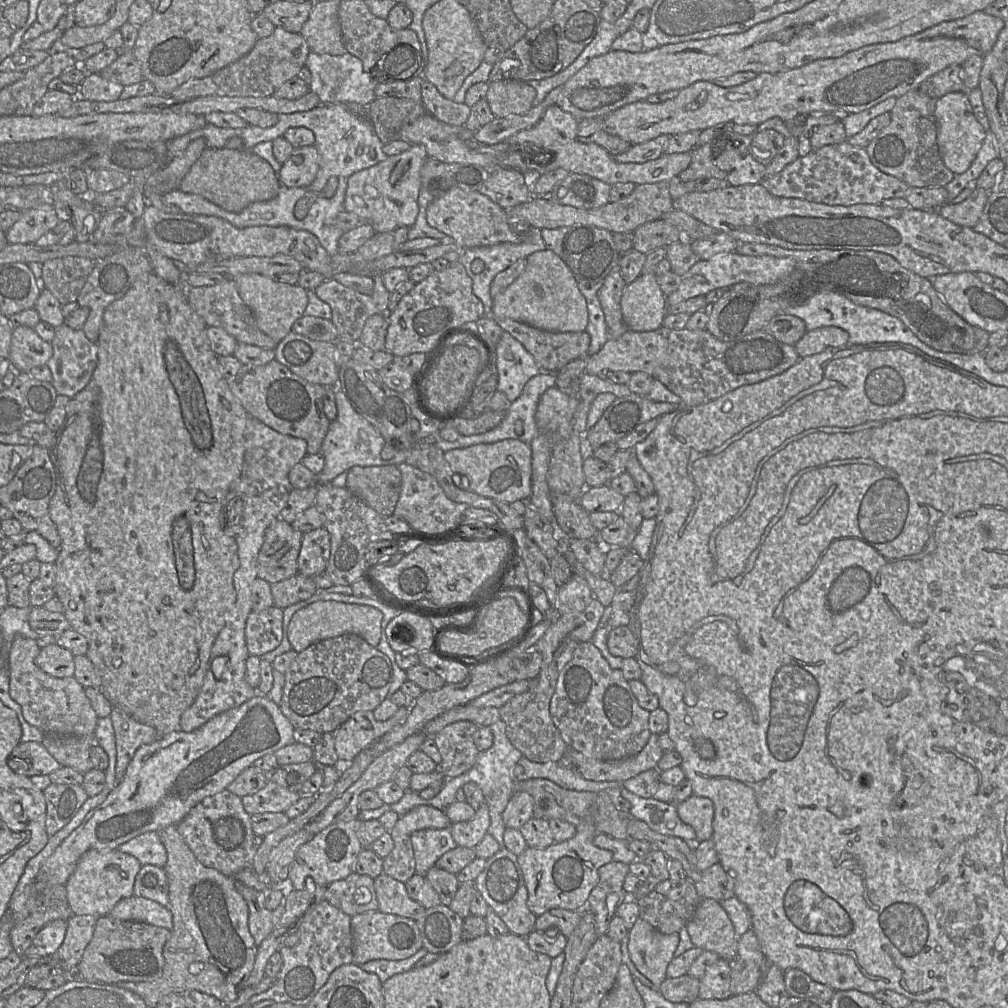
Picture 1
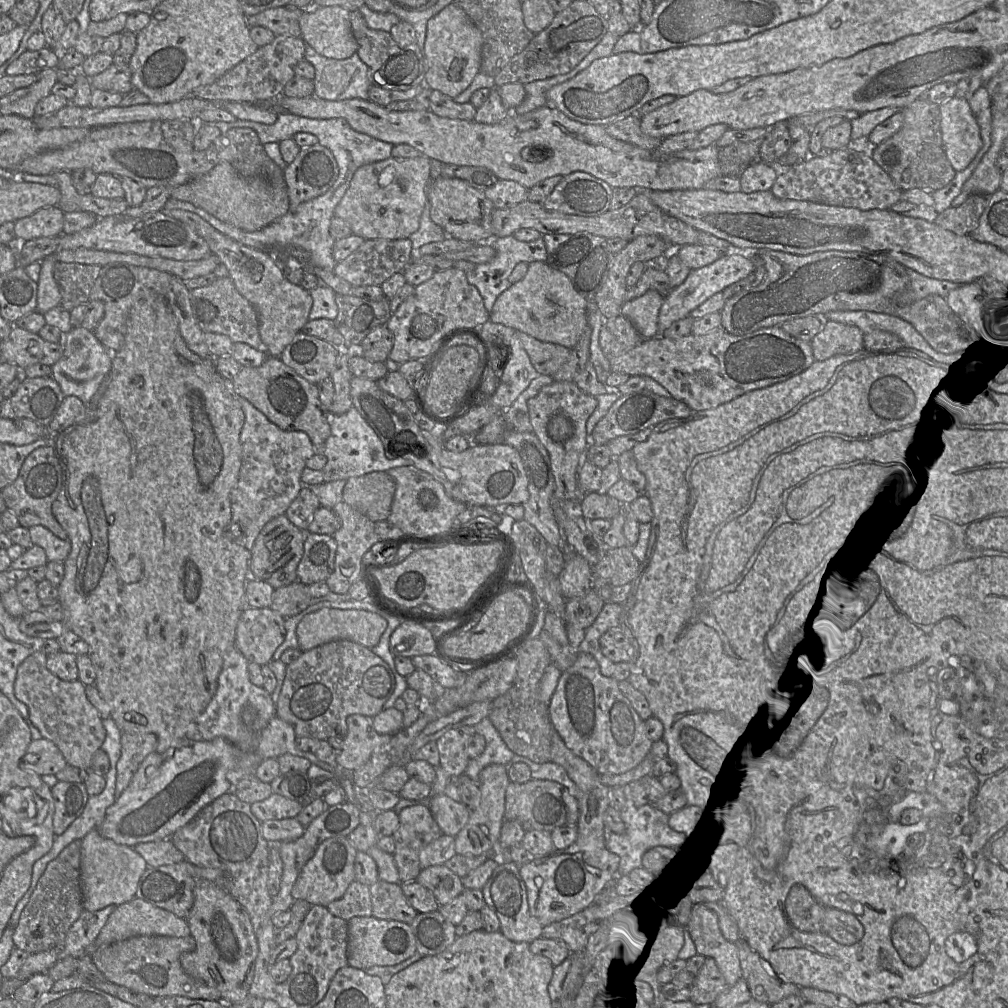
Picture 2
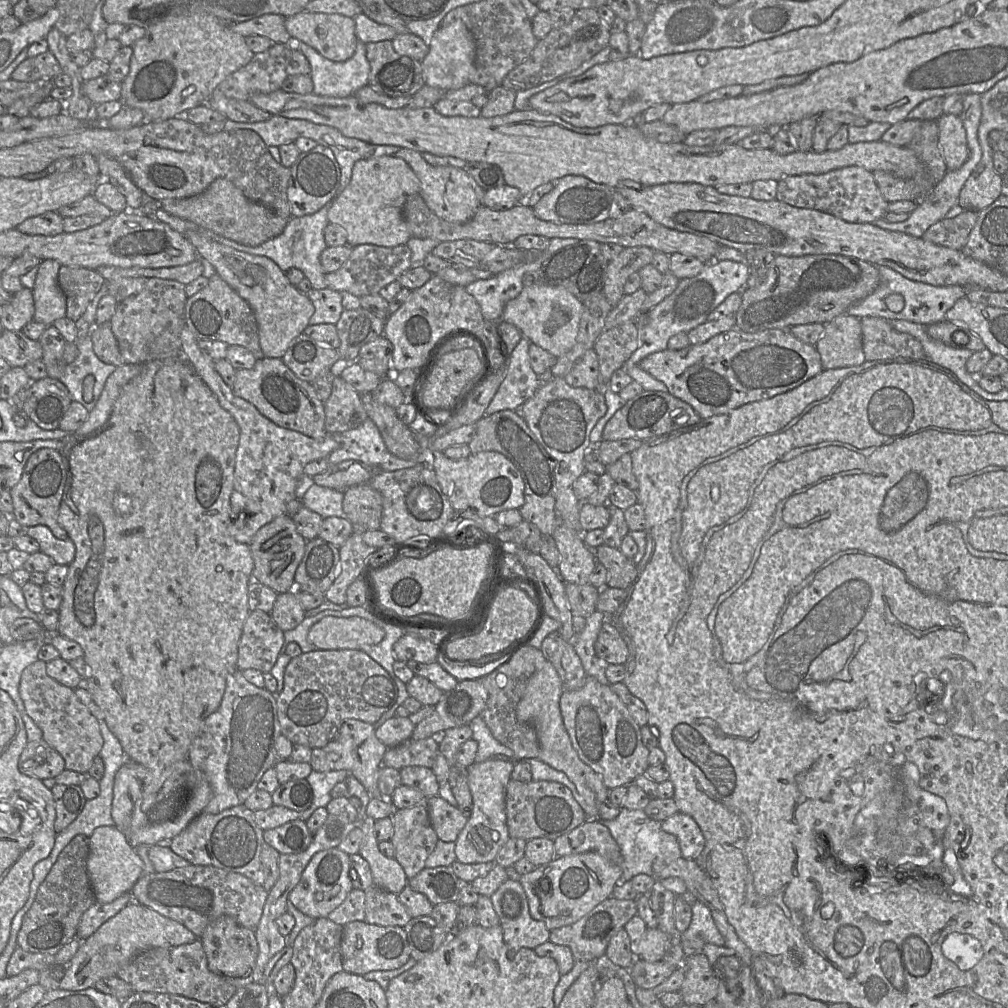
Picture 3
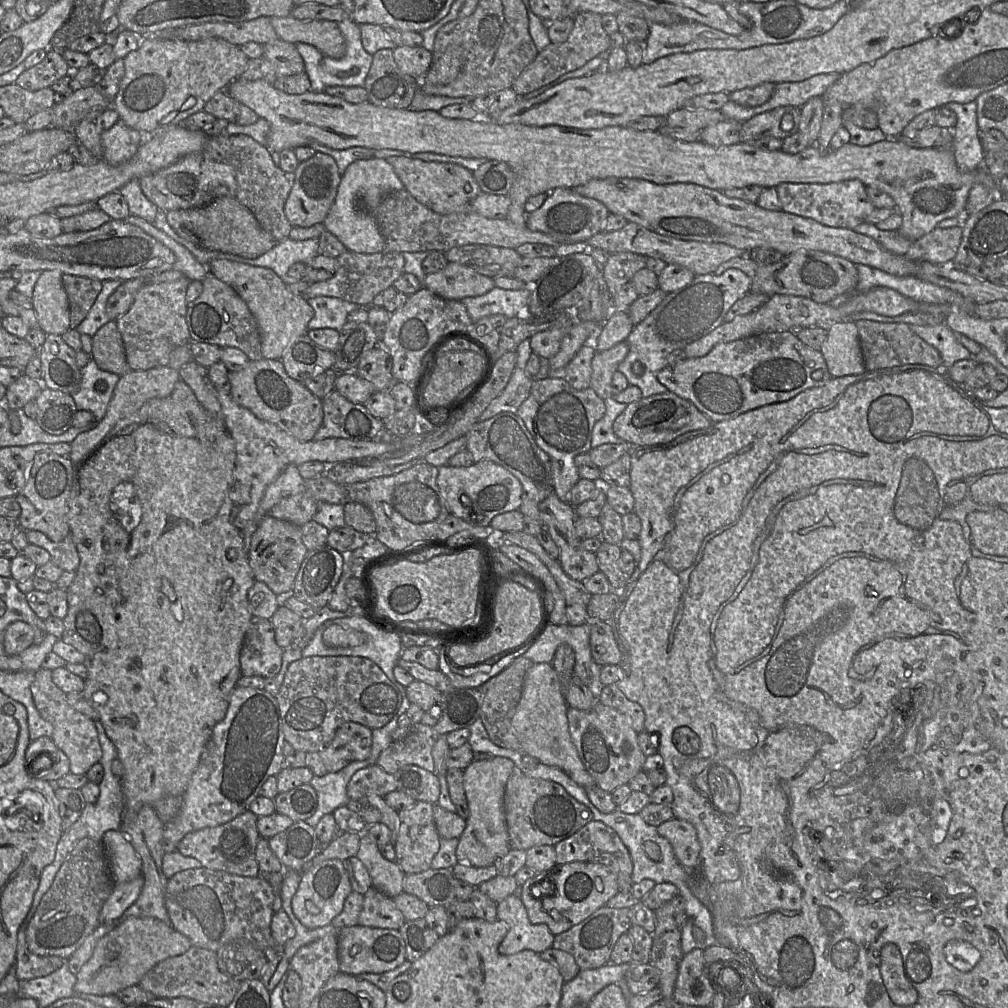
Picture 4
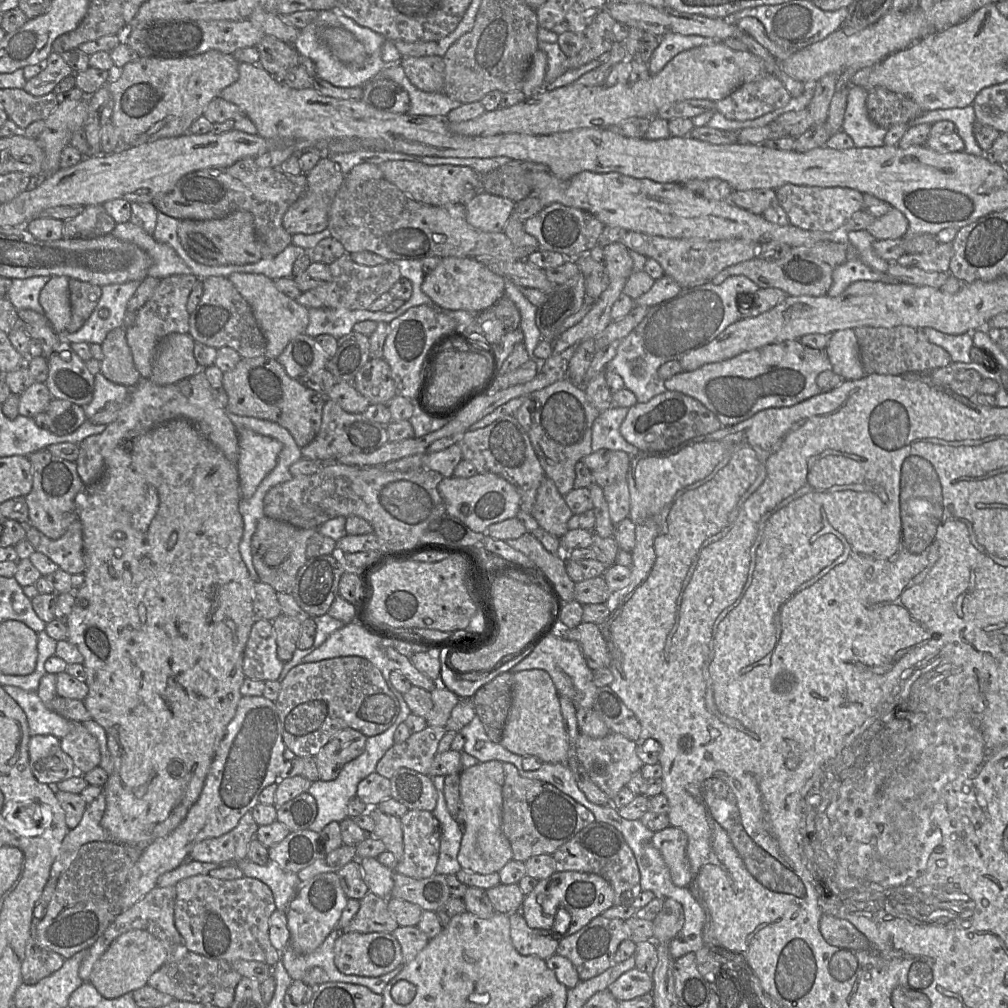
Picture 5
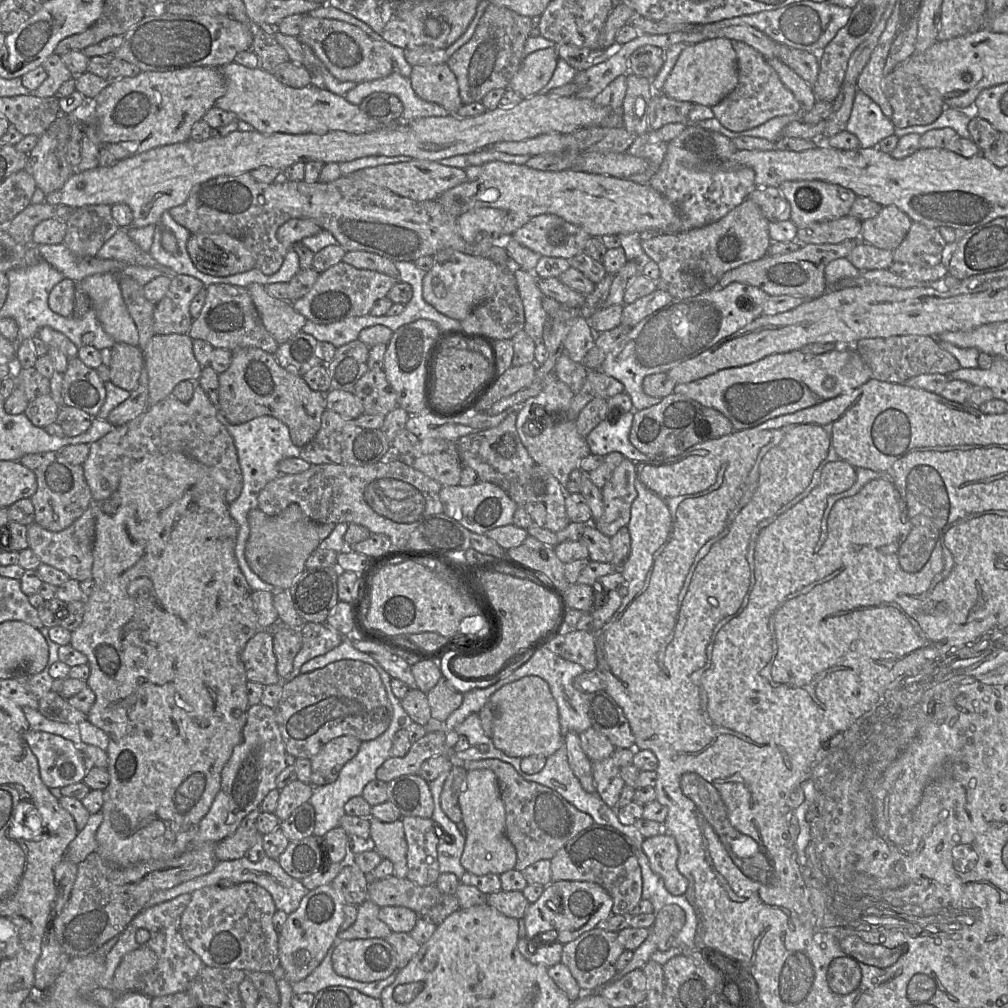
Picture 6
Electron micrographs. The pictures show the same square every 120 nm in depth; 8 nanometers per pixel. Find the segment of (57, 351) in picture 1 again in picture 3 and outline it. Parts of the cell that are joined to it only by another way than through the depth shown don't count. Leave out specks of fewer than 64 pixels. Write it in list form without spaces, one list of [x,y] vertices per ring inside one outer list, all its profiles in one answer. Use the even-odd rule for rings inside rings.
[[[90,334],[83,338],[77,338],[75,344],[78,348],[77,358],[66,365],[59,380],[67,387],[72,401],[81,403],[90,412],[95,407],[107,378],[117,367],[113,364],[104,363],[97,357]],[[87,375],[95,377],[91,402],[86,402],[83,398],[83,381]]]

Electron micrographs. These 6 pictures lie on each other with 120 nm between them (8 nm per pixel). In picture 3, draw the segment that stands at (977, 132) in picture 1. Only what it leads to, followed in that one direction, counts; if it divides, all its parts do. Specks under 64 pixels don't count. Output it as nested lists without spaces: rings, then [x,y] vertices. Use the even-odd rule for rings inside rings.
[[[942,114],[937,120],[939,145],[949,170],[959,169],[969,157],[966,130],[960,116]]]

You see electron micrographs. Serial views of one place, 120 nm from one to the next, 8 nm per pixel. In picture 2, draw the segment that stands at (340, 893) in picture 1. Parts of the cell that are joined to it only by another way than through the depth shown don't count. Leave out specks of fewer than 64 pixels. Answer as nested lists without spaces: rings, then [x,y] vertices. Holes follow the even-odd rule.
[[[354,880],[350,883],[343,896],[329,903],[327,909],[331,914],[345,921],[356,916],[372,916],[369,886]]]

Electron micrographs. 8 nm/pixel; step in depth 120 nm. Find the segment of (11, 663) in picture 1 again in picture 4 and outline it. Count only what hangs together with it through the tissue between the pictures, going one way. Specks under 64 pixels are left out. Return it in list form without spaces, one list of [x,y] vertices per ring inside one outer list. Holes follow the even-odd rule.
[[[41,667],[36,671],[30,690],[40,716],[53,726],[51,739],[68,757],[70,772],[86,774],[95,763],[100,762],[102,757],[102,748],[94,721],[68,704],[66,694],[53,682],[50,669]]]

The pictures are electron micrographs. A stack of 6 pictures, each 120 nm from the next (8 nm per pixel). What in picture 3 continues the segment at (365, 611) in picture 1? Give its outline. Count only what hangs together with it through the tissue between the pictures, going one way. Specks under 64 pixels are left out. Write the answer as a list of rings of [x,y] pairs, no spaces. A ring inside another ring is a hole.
[[[325,616],[307,634],[308,641],[317,650],[362,650],[377,645],[384,637],[384,629],[359,616]]]

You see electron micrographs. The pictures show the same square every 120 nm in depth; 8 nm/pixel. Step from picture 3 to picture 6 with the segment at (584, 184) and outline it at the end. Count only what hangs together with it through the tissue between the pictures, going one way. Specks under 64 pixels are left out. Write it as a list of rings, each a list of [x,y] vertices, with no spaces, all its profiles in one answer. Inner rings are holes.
[[[541,214],[517,229],[512,238],[541,256],[569,260],[584,251],[591,236],[557,215]]]

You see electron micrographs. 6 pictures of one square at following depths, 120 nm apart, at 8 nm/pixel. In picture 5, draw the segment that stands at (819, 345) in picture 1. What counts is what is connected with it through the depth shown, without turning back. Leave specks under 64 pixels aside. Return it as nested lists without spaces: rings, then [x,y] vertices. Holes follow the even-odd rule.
[[[854,329],[832,333],[825,352],[832,364],[832,371],[844,380],[859,380],[865,376]]]

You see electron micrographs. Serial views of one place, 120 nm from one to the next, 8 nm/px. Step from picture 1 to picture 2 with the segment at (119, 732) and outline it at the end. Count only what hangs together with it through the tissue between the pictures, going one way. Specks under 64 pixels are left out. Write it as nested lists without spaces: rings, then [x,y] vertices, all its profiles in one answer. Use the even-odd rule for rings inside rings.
[[[153,733],[121,734],[121,755],[116,765],[115,800],[127,788],[145,757],[155,751],[157,737]]]

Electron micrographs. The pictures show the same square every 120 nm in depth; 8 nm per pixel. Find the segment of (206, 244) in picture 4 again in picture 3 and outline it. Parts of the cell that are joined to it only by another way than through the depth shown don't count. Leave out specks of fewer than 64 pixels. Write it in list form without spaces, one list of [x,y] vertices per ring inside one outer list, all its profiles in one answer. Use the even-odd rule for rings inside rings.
[[[217,178],[198,195],[163,199],[161,208],[173,216],[194,222],[218,235],[248,246],[258,246],[280,235],[289,220],[277,215],[263,204],[248,199],[225,178]]]

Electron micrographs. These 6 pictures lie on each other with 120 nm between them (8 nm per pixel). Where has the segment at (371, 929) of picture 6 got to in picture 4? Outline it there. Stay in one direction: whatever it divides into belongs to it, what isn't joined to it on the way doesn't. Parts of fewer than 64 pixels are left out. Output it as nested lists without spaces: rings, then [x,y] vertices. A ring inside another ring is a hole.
[[[370,887],[363,896],[364,900],[358,925],[372,928],[400,929],[406,922],[393,898],[386,896],[374,887]]]

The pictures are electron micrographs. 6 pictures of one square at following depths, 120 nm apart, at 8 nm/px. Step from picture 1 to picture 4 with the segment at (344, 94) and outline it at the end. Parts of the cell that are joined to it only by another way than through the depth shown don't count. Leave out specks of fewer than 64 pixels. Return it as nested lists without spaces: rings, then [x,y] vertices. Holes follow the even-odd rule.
[[[351,19],[338,22],[338,26],[346,41],[346,53],[340,59],[331,58],[315,46],[307,43],[297,43],[297,49],[305,63],[305,72],[311,81],[311,91],[324,92],[327,87],[346,86],[362,87],[373,63],[373,55],[363,47],[359,25]]]

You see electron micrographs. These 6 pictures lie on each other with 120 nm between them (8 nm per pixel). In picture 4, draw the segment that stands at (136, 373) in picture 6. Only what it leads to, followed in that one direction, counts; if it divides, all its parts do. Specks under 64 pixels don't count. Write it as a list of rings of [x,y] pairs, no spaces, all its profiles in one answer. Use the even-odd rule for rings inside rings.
[[[110,320],[92,336],[91,358],[102,370],[120,376],[131,371],[116,320]]]

